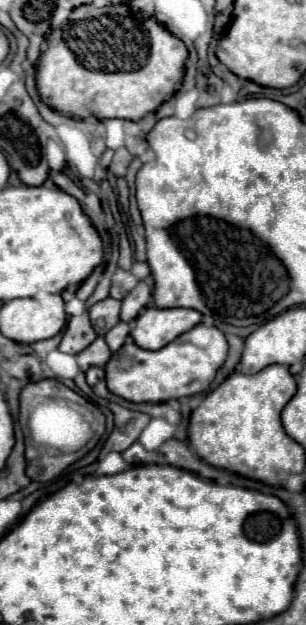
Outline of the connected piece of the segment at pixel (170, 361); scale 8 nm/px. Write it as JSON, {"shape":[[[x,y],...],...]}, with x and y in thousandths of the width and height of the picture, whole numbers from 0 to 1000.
{"shape":[[[650,517],[624,530],[585,536],[565,549],[513,562],[461,558],[441,549],[408,549],[382,565],[369,565],[369,574],[356,574],[337,590],[350,622],[363,629],[435,645],[526,645],[676,626],[735,571],[735,536],[709,523],[670,523],[663,517]]]}

